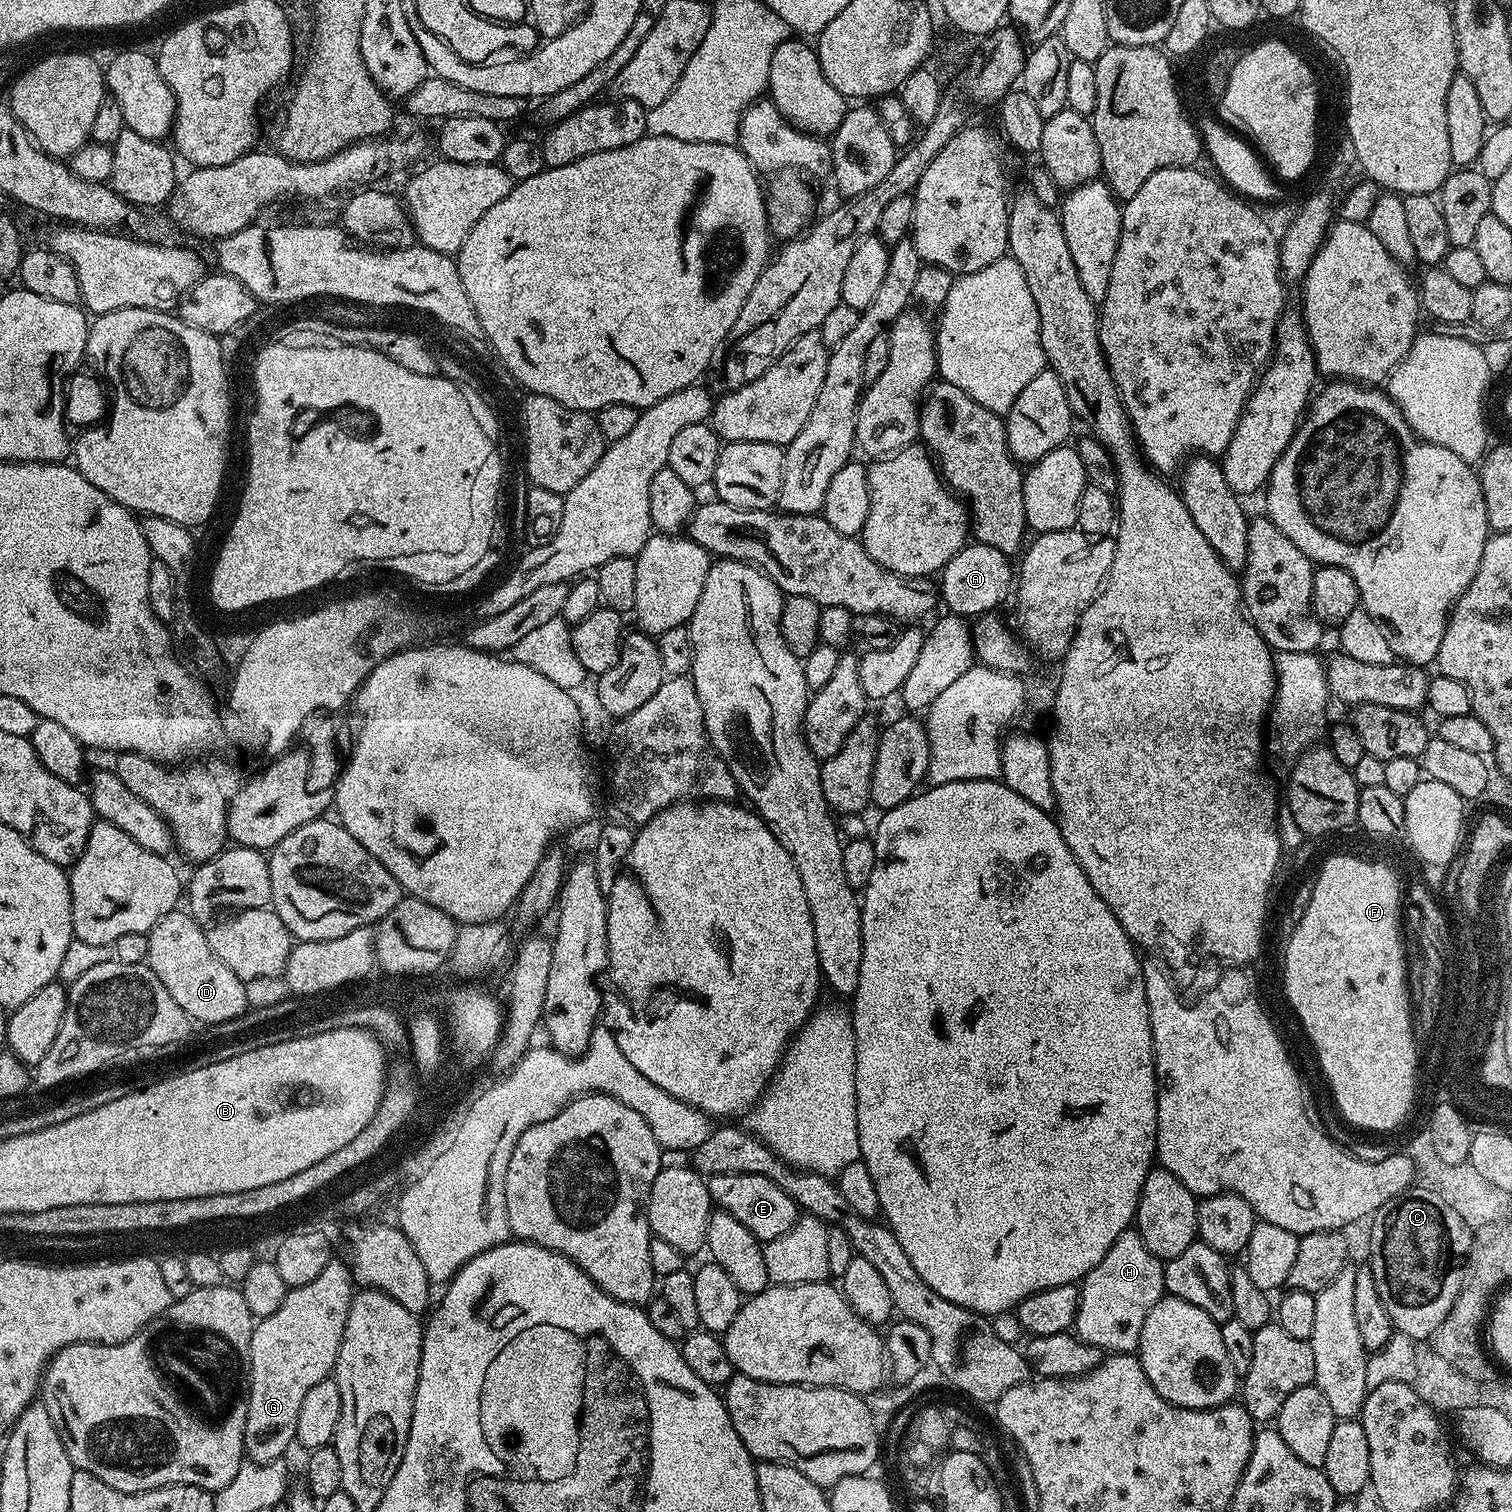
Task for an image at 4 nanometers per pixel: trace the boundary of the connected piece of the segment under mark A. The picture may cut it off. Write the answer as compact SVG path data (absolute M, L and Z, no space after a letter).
M979 542L964 545L950 562L939 573L938 596L945 604L947 611L953 616L975 618L995 613L1004 599L1009 599L1014 588L1014 564L1009 553L998 550L994 546L986 546Z

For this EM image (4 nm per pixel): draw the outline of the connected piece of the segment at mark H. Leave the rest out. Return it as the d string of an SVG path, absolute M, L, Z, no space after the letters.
M1135 1230L1124 1232L1110 1246L1106 1258L1086 1274L1079 1285L1080 1301L1074 1325L1075 1335L1106 1354L1132 1354L1139 1349L1146 1314L1166 1295L1164 1291L1165 1261L1148 1249Z

